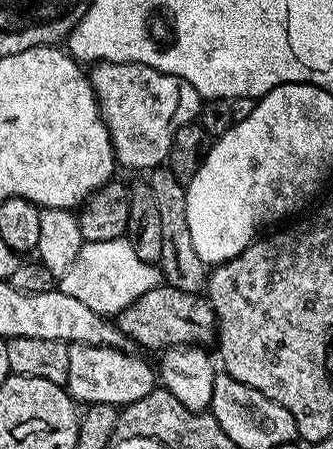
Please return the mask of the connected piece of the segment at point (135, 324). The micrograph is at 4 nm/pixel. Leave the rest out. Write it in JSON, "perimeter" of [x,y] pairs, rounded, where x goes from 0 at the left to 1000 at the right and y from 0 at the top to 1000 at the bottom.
{"perimeter":[[[492,633],[453,641],[453,650],[429,650],[417,668],[381,677],[381,686],[348,699],[345,724],[396,768],[402,762],[411,771],[438,771],[468,784],[492,784],[520,773],[616,775],[652,748],[652,706],[625,661],[538,650],[538,641]]]}

